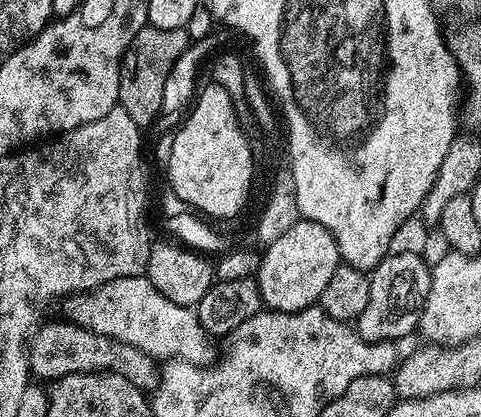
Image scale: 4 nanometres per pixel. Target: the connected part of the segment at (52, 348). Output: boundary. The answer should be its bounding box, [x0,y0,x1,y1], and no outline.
[26,320,158,392]

